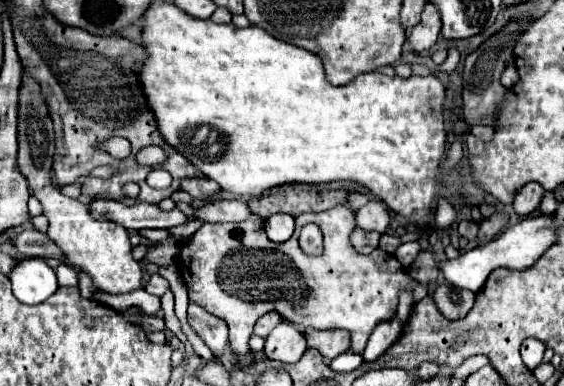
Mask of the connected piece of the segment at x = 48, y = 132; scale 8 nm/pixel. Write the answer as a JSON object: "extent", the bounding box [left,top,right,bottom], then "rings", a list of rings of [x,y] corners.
{"extent":[17,75,143,295],"rings":[[[23,75],[19,91],[19,159],[17,165],[25,175],[33,195],[43,205],[43,215],[49,219],[47,235],[59,245],[65,255],[65,263],[91,277],[93,285],[105,293],[121,295],[143,289],[143,273],[139,263],[131,257],[129,231],[111,221],[93,219],[87,211],[87,205],[75,199],[65,197],[49,177],[53,161],[53,123],[49,119],[47,103],[39,93],[39,85],[31,77]]]}

